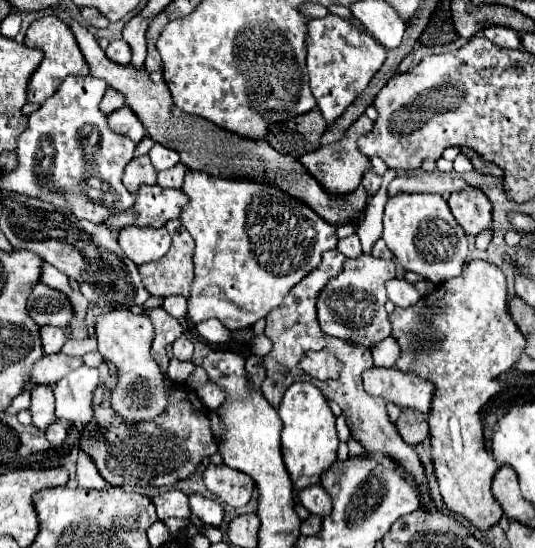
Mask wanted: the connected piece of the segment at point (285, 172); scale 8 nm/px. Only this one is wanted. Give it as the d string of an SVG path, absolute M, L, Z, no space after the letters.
M70 20L68 26L70 26L88 66L90 66L90 74L96 78L102 78L108 86L122 92L126 96L128 106L136 112L140 122L144 122L148 136L154 142L160 142L160 144L176 150L180 154L180 160L190 170L208 172L210 176L228 178L228 180L248 178L250 182L280 188L282 192L286 192L294 198L300 198L300 202L304 202L306 206L312 206L312 210L316 210L316 214L320 214L320 218L332 222L338 228L348 222L364 218L370 194L364 190L362 184L354 192L348 192L348 194L340 194L340 196L328 194L328 190L318 186L318 180L312 178L312 174L308 174L308 170L298 162L298 158L276 152L264 140L248 140L248 138L238 136L226 128L214 126L210 120L206 120L202 116L192 116L192 114L182 112L180 108L176 108L176 104L170 96L170 90L164 82L154 84L148 78L148 72L134 70L132 66L114 64L112 60L106 58L104 50L98 46L96 38L92 36L92 32L86 26L82 26L76 20Z

